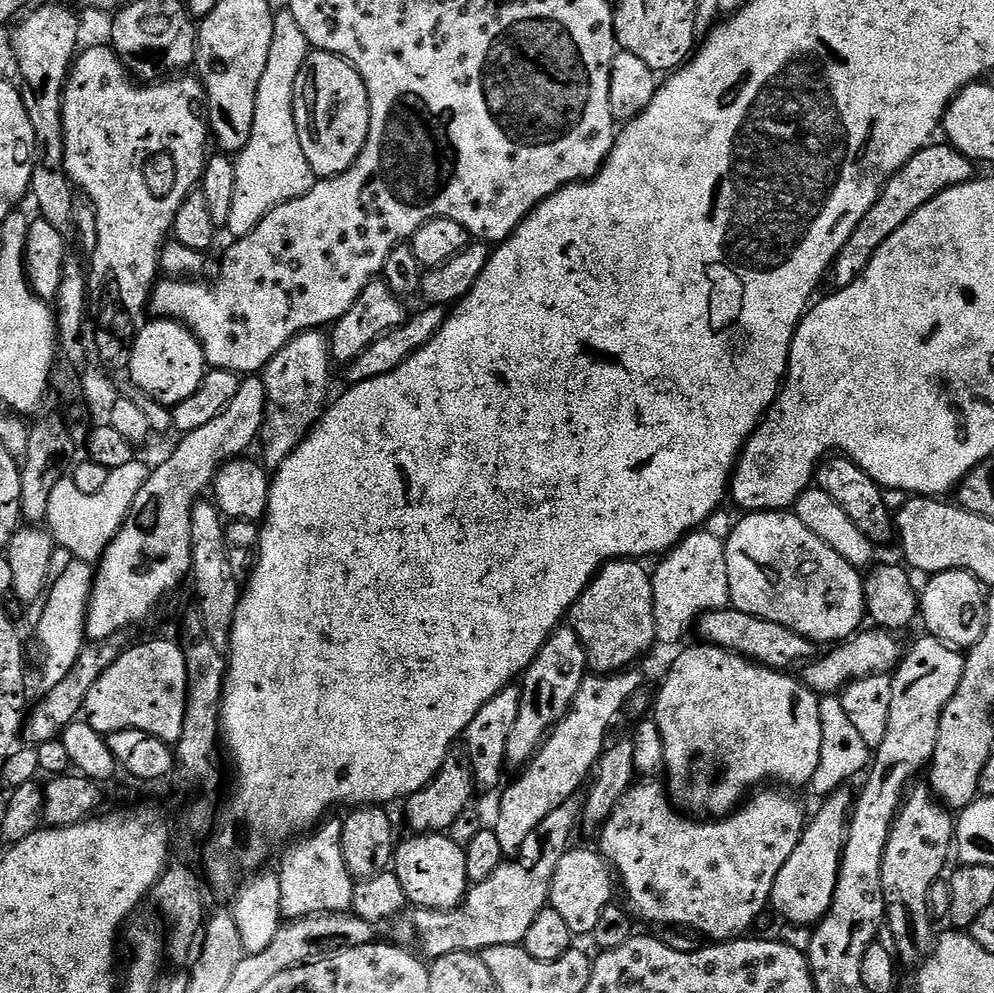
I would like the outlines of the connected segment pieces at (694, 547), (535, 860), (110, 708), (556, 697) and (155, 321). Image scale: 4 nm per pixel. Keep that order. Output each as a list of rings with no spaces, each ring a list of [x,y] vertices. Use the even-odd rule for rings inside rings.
[[[708,530],[688,533],[671,551],[659,557],[656,569],[651,569],[654,630],[660,644],[678,643],[691,628],[693,631],[700,617],[731,605],[724,540],[704,531]]]
[[[579,799],[562,802],[558,810],[546,814],[546,818],[542,818],[542,822],[530,830],[530,838],[522,842],[518,858],[500,864],[498,870],[486,878],[486,882],[471,885],[457,908],[439,912],[433,908],[413,907],[407,914],[401,915],[394,924],[395,943],[408,946],[412,939],[416,939],[415,947],[428,958],[455,952],[479,954],[490,946],[520,944],[526,938],[526,930],[530,930],[534,918],[538,918],[540,911],[549,903],[554,870],[573,843],[572,831],[576,824],[578,828],[581,816],[582,804]]]
[[[175,639],[148,640],[133,648],[125,647],[114,666],[90,686],[82,720],[101,734],[114,730],[142,730],[172,746],[182,734],[187,701],[188,671],[179,643]]]
[[[569,626],[555,628],[522,677],[518,722],[514,722],[510,742],[506,742],[506,761],[511,767],[513,764],[516,770],[520,770],[531,762],[532,755],[539,750],[548,733],[568,712],[588,671],[586,650],[575,630]]]
[[[152,318],[130,345],[126,376],[136,383],[137,390],[145,397],[160,405],[175,406],[178,402],[186,402],[186,398],[202,386],[206,371],[204,351],[188,325],[171,318]]]

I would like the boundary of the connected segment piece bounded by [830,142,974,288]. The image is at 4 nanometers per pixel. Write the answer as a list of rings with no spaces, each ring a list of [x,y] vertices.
[[[933,142],[927,148],[918,150],[918,154],[914,154],[914,158],[910,158],[910,162],[902,166],[902,170],[898,170],[888,179],[886,186],[880,192],[878,202],[870,206],[862,222],[858,222],[854,234],[850,234],[846,246],[842,246],[838,258],[830,269],[830,280],[833,280],[833,285],[836,288],[845,288],[850,286],[850,282],[863,276],[878,246],[882,246],[882,242],[886,242],[886,238],[890,238],[890,234],[894,234],[894,230],[902,226],[902,222],[906,222],[918,210],[922,210],[922,206],[930,202],[930,198],[954,186],[962,186],[968,180],[973,179],[972,168],[974,168],[974,161],[963,156],[958,149],[953,148],[947,142],[941,142],[941,144]]]

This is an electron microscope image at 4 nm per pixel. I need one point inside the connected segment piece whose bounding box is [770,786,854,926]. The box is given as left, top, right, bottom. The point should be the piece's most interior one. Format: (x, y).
(803, 892)

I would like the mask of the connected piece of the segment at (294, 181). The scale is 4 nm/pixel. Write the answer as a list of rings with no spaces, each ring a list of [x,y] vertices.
[[[291,12],[275,13],[274,38],[270,42],[270,56],[266,58],[266,70],[258,82],[254,102],[253,126],[250,140],[235,157],[236,193],[234,206],[230,206],[227,235],[239,238],[250,234],[270,210],[304,196],[312,189],[314,177],[306,154],[302,154],[302,142],[298,142],[298,130],[294,122],[294,86],[302,66],[306,62],[310,45],[306,34],[298,30]]]

